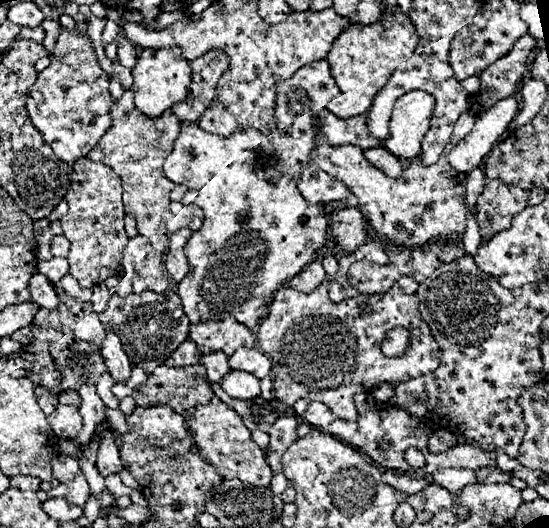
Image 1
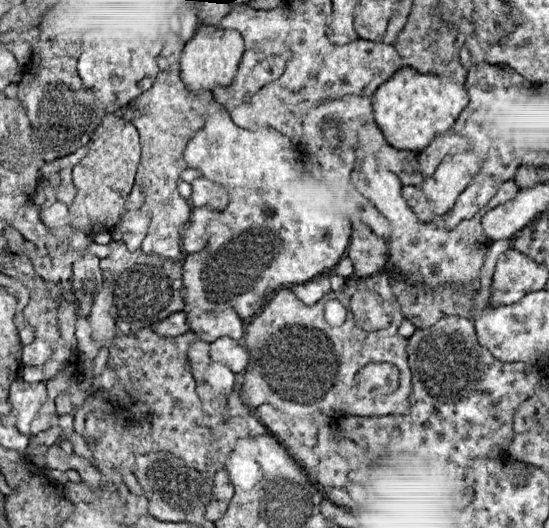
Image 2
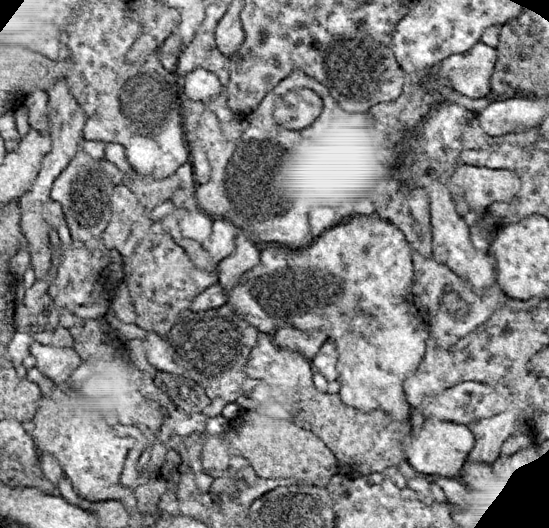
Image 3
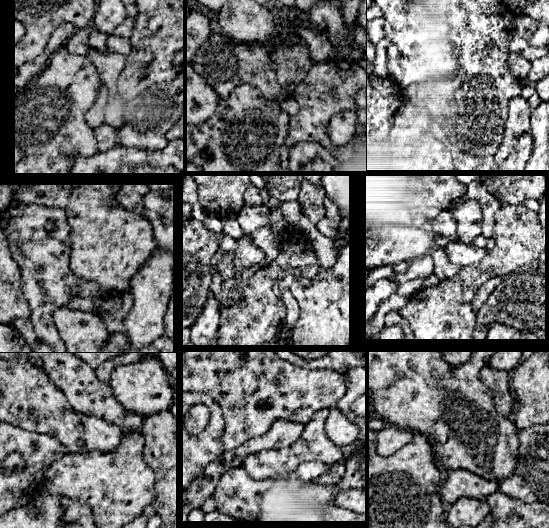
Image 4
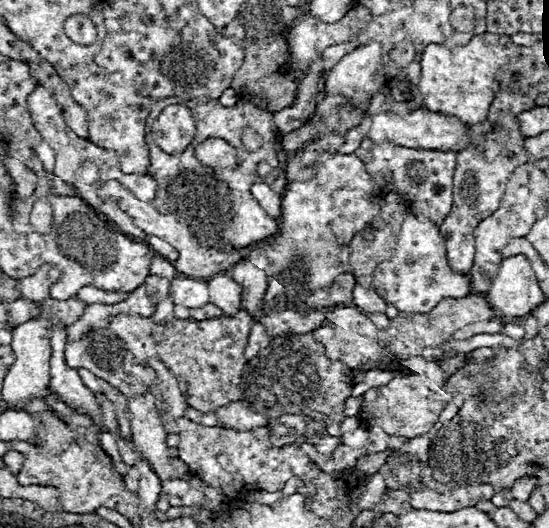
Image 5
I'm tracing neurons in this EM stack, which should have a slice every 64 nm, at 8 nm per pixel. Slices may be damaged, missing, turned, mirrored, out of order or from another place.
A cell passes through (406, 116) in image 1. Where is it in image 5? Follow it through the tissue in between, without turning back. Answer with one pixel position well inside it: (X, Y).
(358, 77)

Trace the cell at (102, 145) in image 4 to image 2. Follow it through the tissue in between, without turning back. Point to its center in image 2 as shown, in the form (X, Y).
(215, 509)

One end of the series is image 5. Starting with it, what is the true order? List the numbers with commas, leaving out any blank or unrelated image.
5, 4, 3, 2, 1

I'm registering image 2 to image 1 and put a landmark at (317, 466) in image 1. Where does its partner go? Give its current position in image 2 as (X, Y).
(262, 471)

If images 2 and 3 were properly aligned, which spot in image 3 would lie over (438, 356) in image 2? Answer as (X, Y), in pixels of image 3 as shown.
(358, 78)

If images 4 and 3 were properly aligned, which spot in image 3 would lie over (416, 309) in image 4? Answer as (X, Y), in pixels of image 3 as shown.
(5, 270)

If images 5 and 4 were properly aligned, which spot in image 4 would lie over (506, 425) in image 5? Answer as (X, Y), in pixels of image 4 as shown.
(468, 55)

